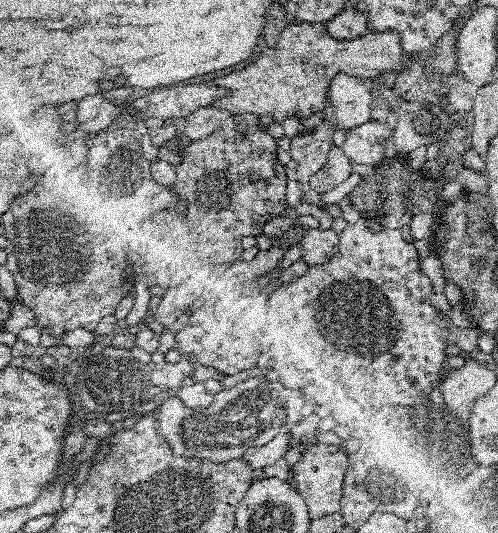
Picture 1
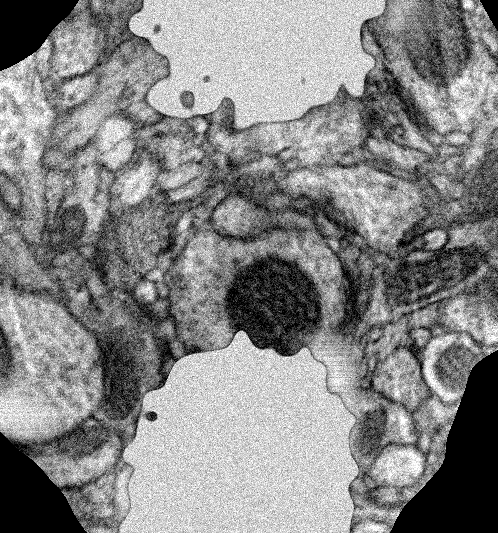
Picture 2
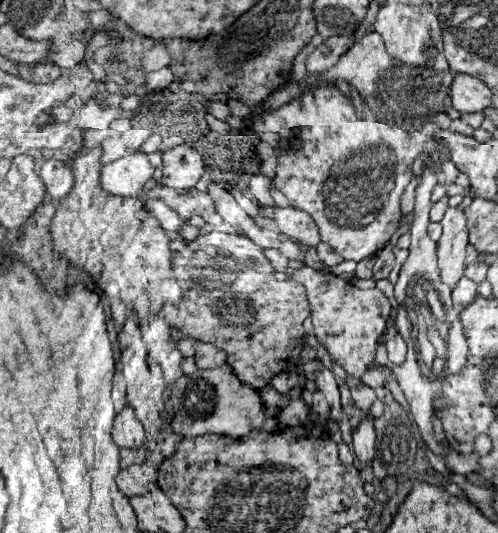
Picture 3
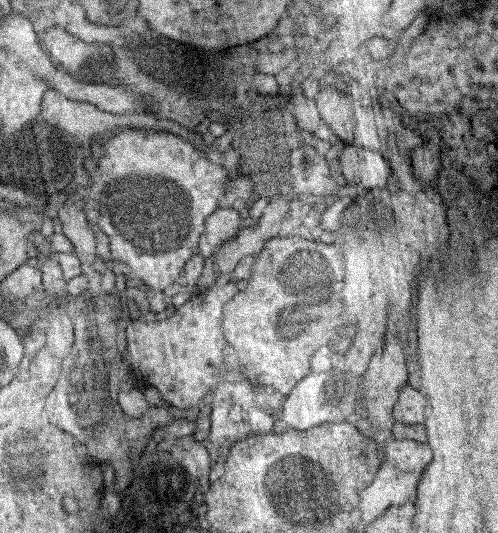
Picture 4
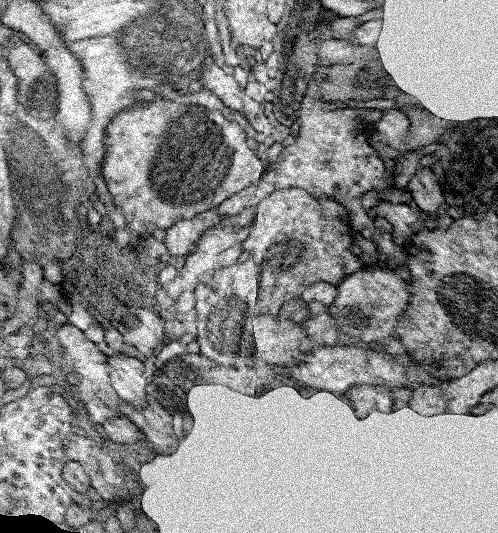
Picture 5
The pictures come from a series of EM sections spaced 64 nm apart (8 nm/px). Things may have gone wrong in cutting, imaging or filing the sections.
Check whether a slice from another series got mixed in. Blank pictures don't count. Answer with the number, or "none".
none

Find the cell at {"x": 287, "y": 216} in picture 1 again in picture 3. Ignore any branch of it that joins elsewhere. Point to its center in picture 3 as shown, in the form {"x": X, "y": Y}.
{"x": 277, "y": 258}

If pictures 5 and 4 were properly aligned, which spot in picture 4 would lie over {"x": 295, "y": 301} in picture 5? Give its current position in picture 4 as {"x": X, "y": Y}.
{"x": 330, "y": 340}

